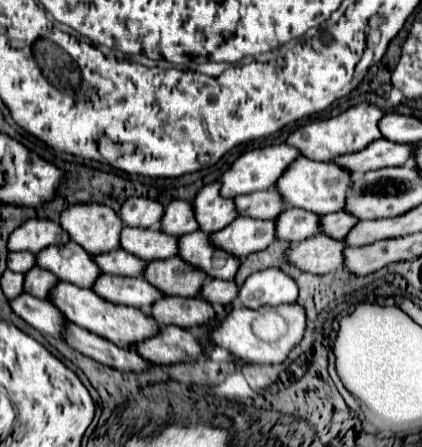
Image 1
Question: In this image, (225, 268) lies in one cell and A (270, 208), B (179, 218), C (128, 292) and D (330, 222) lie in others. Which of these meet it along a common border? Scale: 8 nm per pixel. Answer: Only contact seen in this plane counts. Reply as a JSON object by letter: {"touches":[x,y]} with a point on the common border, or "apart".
{"A":"apart","B":{"touches":[189,232]},"C":"apart","D":"apart"}

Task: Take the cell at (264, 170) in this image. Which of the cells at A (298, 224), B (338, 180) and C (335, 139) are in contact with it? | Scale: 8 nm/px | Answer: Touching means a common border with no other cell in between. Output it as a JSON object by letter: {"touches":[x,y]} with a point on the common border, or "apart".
{"A":"apart","B":{"touches":[287,168]},"C":{"touches":[293,147]}}

